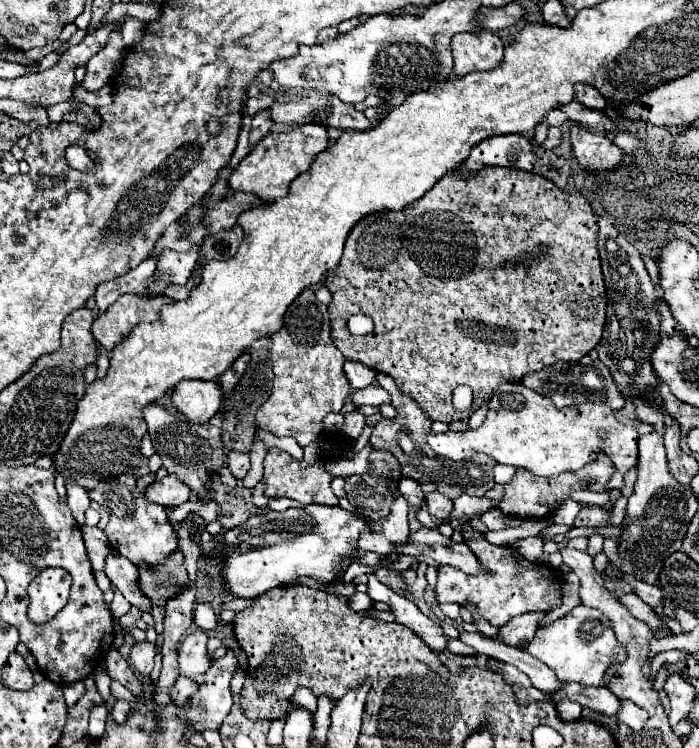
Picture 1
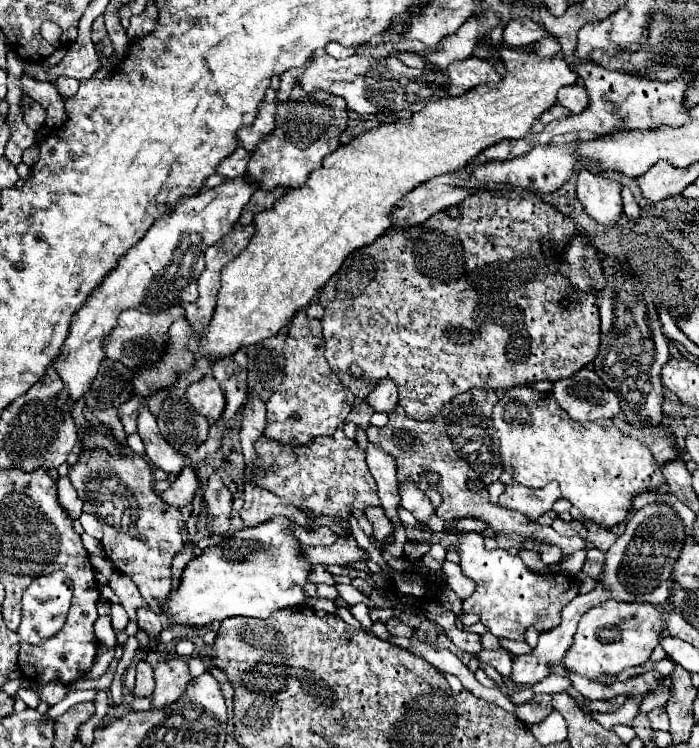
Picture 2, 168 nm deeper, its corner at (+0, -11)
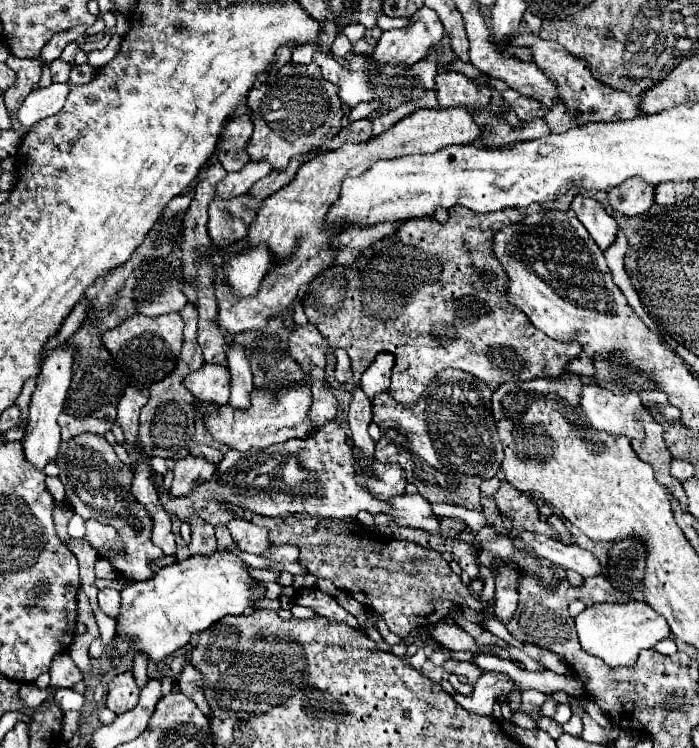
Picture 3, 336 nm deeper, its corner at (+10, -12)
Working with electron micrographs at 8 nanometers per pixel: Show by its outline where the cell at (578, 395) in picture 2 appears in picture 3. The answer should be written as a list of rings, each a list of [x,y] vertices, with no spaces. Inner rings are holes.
[[[592,384],[592,386],[582,388],[582,408],[584,408],[590,424],[596,430],[608,432],[610,436],[626,436],[628,440],[642,440],[644,438],[644,426],[634,418],[638,408],[642,408],[638,394],[616,396],[616,394],[608,392],[608,390]]]

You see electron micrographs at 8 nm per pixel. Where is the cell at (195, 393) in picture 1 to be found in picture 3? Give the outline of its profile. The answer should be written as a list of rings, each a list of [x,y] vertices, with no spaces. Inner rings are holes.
[[[204,364],[200,370],[186,376],[184,386],[196,400],[226,404],[230,398],[230,372],[220,364]]]

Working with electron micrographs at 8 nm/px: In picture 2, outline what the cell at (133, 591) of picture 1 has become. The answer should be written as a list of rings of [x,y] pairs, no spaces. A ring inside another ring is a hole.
[[[140,607],[140,609],[136,609],[136,615],[138,615],[138,627],[140,629],[144,629],[148,635],[150,635],[150,647],[156,647],[156,637],[158,637],[158,633],[164,629],[164,625],[162,625],[162,619],[158,617],[158,615],[154,615],[148,607]]]

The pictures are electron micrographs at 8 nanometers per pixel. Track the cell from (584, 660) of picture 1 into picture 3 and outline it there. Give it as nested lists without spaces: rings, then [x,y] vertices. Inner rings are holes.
[[[626,602],[626,604],[596,604],[586,608],[576,616],[576,630],[580,638],[580,646],[592,654],[602,658],[608,666],[632,666],[638,658],[638,652],[644,648],[654,648],[656,642],[670,636],[668,622],[656,610],[652,610],[646,602]]]

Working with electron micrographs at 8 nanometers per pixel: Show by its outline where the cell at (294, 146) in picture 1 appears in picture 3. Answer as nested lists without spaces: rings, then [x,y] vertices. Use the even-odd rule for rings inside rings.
[[[288,62],[280,66],[276,76],[270,76],[266,84],[248,92],[246,106],[254,124],[254,134],[246,148],[250,160],[268,160],[274,170],[284,170],[294,154],[308,154],[310,150],[316,150],[342,128],[342,102],[338,98],[336,84],[320,76],[316,62]]]

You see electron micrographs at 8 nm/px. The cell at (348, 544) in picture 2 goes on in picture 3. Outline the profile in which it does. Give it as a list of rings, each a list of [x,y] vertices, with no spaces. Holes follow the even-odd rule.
[[[272,546],[272,552],[268,552],[268,560],[272,562],[298,562],[298,548],[292,546]]]

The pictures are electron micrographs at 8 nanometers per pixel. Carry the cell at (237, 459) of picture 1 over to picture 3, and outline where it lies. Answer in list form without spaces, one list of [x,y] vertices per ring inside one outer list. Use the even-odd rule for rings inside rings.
[[[192,516],[190,520],[192,526],[192,540],[188,544],[190,556],[202,554],[202,556],[210,556],[216,552],[216,536],[214,536],[214,526],[206,524],[200,516]]]

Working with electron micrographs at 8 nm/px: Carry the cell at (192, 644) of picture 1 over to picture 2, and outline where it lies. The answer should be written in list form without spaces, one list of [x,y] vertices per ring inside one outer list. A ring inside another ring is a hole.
[[[164,659],[154,669],[156,689],[152,695],[152,707],[168,707],[178,697],[182,697],[182,691],[192,681],[188,661],[186,659]]]

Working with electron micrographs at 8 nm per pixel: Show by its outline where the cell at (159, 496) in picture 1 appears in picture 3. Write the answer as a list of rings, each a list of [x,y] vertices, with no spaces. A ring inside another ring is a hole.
[[[186,456],[176,460],[174,468],[174,482],[170,486],[172,496],[186,496],[192,486],[196,484],[196,480],[210,480],[212,474],[216,472],[216,464],[212,464],[206,458],[198,458],[198,456]]]

